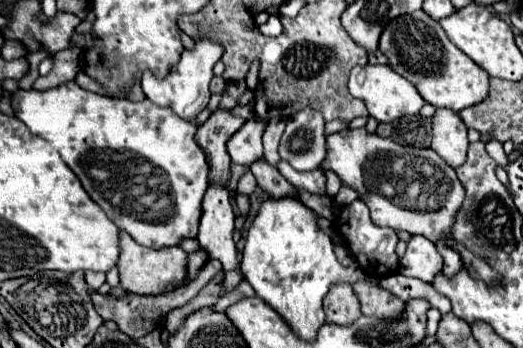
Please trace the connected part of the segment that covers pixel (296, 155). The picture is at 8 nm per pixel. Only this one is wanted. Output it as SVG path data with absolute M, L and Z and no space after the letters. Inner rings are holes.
M313 109L299 111L285 127L279 155L297 171L313 171L325 159L325 121Z

